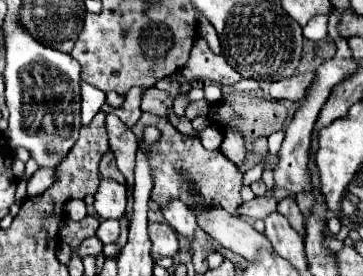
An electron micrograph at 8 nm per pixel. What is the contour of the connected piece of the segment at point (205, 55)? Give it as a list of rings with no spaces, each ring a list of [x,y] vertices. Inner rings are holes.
[[[197,35],[193,49],[191,49],[191,57],[185,65],[185,69],[181,71],[185,79],[209,79],[221,87],[231,87],[233,83],[237,83],[241,79],[241,75],[231,69],[231,65],[227,65],[225,57],[215,55],[207,41]]]

